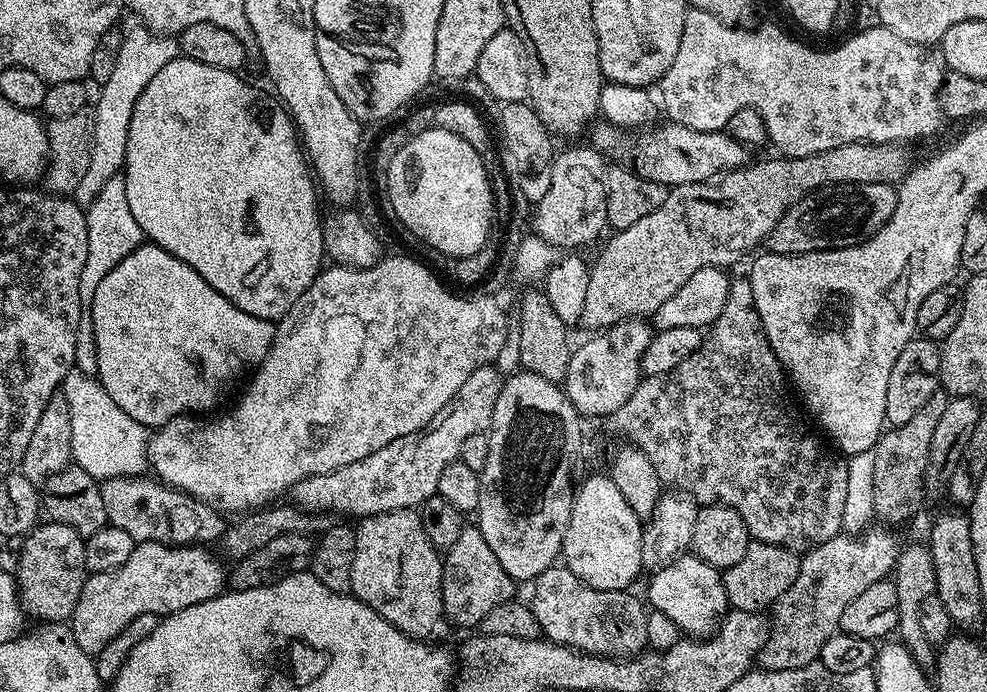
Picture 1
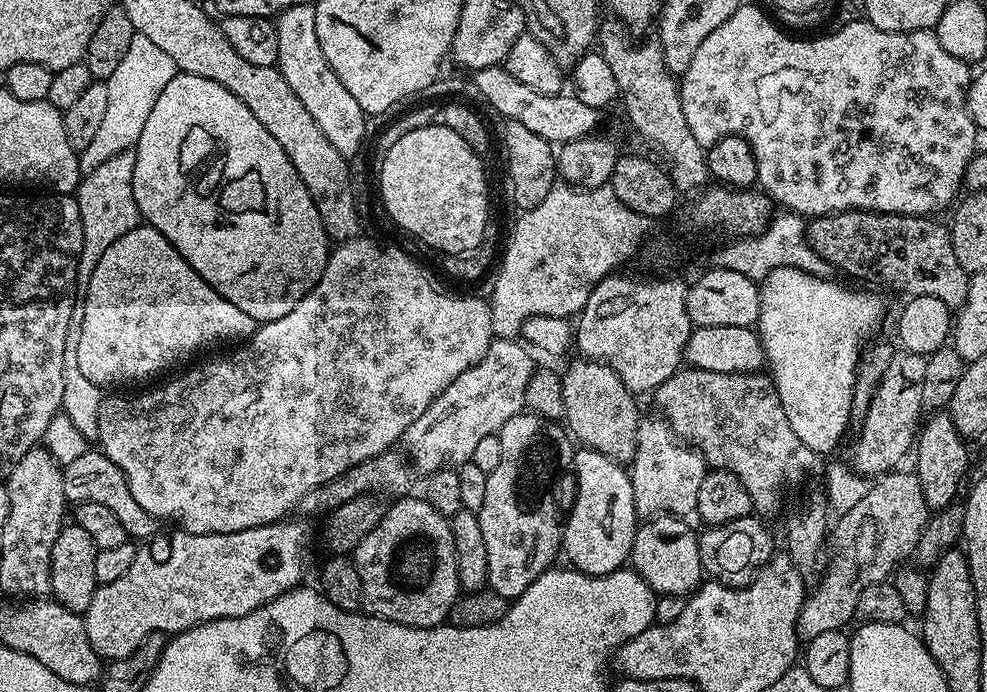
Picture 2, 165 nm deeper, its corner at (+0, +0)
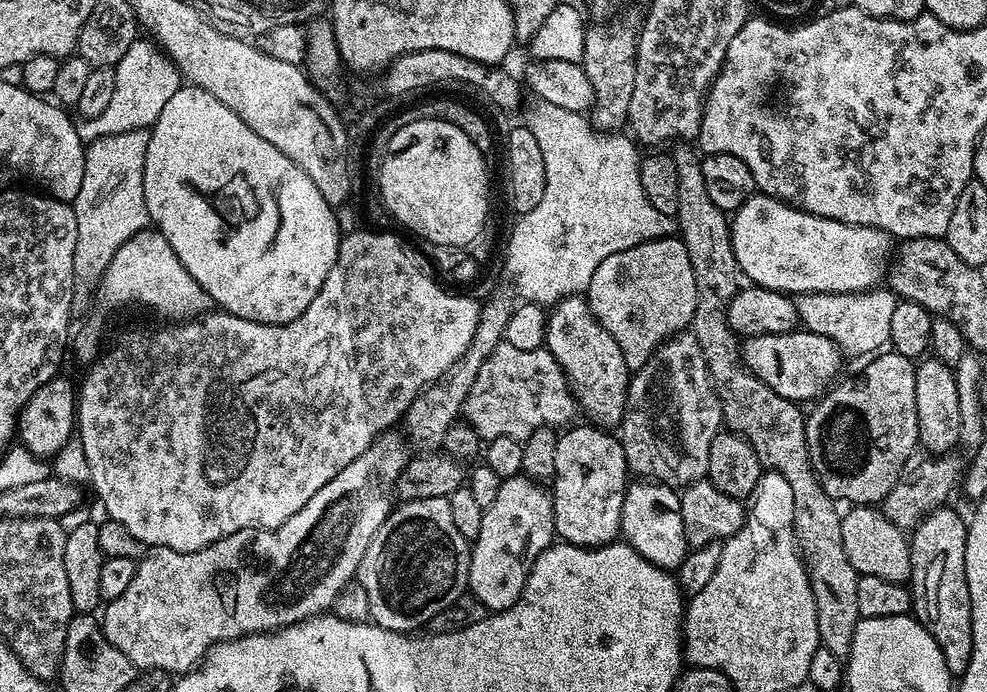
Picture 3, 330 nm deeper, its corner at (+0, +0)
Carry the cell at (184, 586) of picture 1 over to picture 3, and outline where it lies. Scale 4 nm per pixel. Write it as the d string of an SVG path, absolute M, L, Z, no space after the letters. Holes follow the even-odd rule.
M389 430L383 436L379 436L363 454L354 458L354 462L350 462L350 466L346 466L346 470L342 470L334 478L330 478L330 482L326 482L326 486L322 486L322 490L318 490L318 494L314 494L314 498L310 498L310 502L306 502L306 506L302 506L302 510L298 510L298 514L294 514L286 522L282 522L282 526L273 529L247 528L246 530L238 530L197 552L179 552L169 548L151 549L144 559L137 563L134 579L130 581L128 589L123 594L118 594L118 598L109 600L103 605L102 627L105 638L115 648L122 650L122 654L126 654L126 658L130 658L130 662L137 670L160 668L169 674L183 674L191 672L193 668L197 667L208 655L208 650L215 644L221 644L227 640L237 640L243 636L252 636L255 632L274 632L278 628L297 624L311 616L327 613L338 598L342 586L353 583L355 576L352 575L359 570L360 563L363 562L364 555L367 554L368 547L372 544L372 539L380 532L380 527L385 527L388 524L388 516L394 507L396 479L398 474L402 474L406 463L406 455L404 456L405 441L399 435L396 437L394 433L395 431Z

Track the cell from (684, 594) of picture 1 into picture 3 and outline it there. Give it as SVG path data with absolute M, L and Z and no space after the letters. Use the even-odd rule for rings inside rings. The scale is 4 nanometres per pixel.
M636 478L624 489L622 516L620 518L620 536L646 562L659 568L679 569L680 563L687 558L690 545L680 513L680 492L675 487L647 478Z

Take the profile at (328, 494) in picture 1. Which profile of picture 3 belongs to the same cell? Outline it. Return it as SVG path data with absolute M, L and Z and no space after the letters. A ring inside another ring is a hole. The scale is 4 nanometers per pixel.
M502 342L482 362L478 376L474 378L474 386L470 386L463 415L481 441L514 438L523 442L529 440L540 428L564 423L567 425L567 420L577 415L577 412L578 405L568 385L568 377L547 347L517 350L515 346Z

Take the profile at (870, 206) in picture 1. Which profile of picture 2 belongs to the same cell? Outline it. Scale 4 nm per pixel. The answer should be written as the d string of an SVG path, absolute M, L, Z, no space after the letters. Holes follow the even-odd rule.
M831 212L825 216L814 216L807 221L808 244L833 269L845 272L856 280L881 280L888 288L905 292L905 297L933 296L946 302L946 306L958 310L966 302L970 274L962 270L954 255L952 233L949 225L935 224L935 219L927 216L903 216L889 212Z

